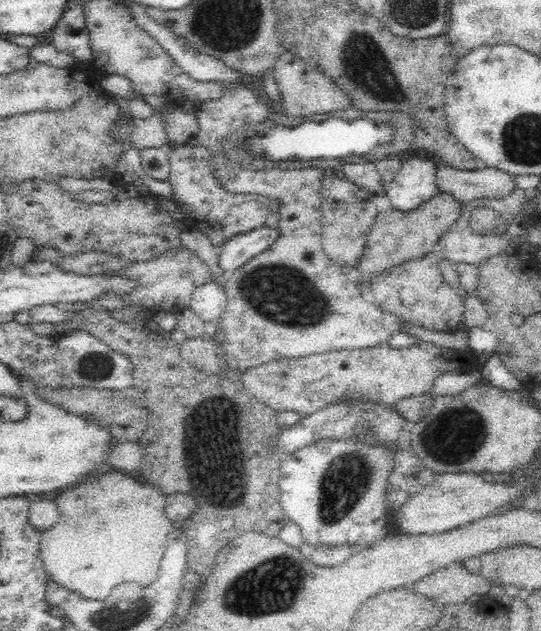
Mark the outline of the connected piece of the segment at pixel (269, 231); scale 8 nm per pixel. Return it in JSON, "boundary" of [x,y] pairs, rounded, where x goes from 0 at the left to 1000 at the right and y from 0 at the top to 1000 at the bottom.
{"boundary":[[[484,358],[451,371],[434,372],[412,388],[403,404],[407,423],[416,431],[433,431],[481,399],[495,396],[516,377],[512,361]]]}

